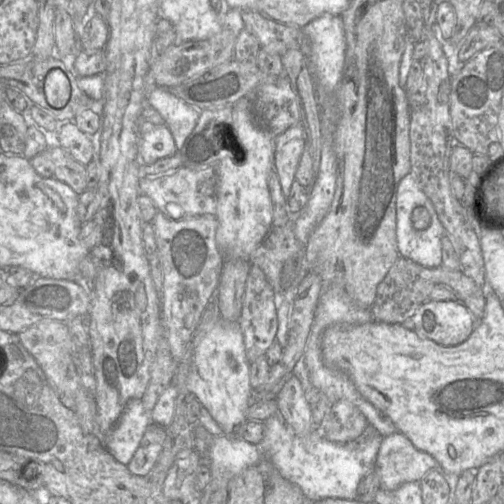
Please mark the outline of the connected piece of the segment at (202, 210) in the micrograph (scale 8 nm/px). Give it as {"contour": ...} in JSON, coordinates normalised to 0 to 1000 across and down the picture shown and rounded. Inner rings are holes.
{"contour":[[[427,325],[391,337],[357,329],[347,339],[280,351],[276,375],[282,385],[302,395],[306,407],[329,433],[363,437],[405,425],[427,427],[431,409],[429,361]]]}

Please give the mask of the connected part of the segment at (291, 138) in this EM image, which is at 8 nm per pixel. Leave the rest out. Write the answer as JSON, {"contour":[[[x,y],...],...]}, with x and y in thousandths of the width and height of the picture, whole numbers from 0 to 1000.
{"contour":[[[589,244],[544,272],[544,335],[554,351],[558,375],[569,393],[585,357],[585,341],[603,294],[607,264],[597,244]]]}

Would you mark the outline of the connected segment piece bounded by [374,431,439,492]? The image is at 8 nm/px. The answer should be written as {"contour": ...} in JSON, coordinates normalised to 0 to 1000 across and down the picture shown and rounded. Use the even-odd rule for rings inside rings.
{"contour":[[[792,855],[760,867],[742,931],[760,976],[786,972],[806,956],[831,956],[857,931],[871,931],[853,901],[829,893]]]}

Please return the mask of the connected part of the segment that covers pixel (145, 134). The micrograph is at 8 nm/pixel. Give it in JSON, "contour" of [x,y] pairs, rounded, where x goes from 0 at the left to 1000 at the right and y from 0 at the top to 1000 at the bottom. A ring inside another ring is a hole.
{"contour":[[[284,246],[276,274],[278,323],[302,325],[317,313],[331,312],[351,300],[343,270],[329,246]]]}

